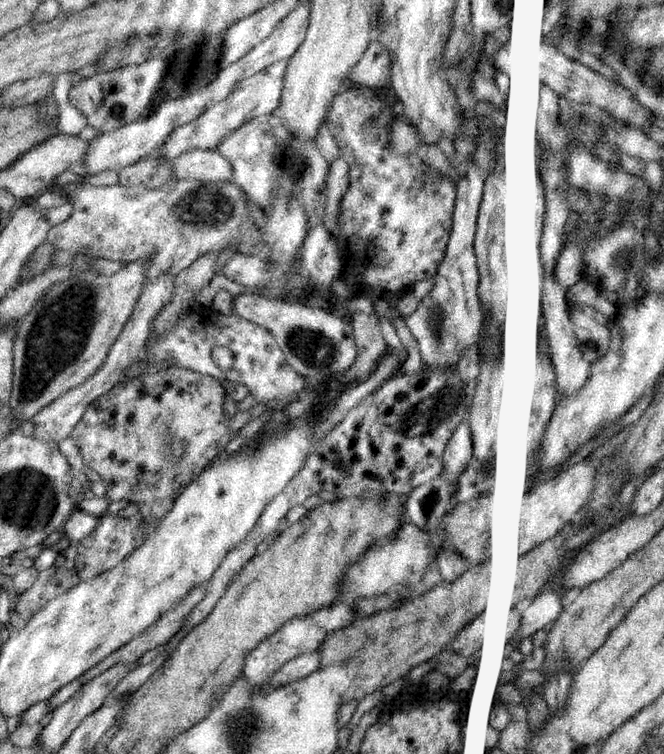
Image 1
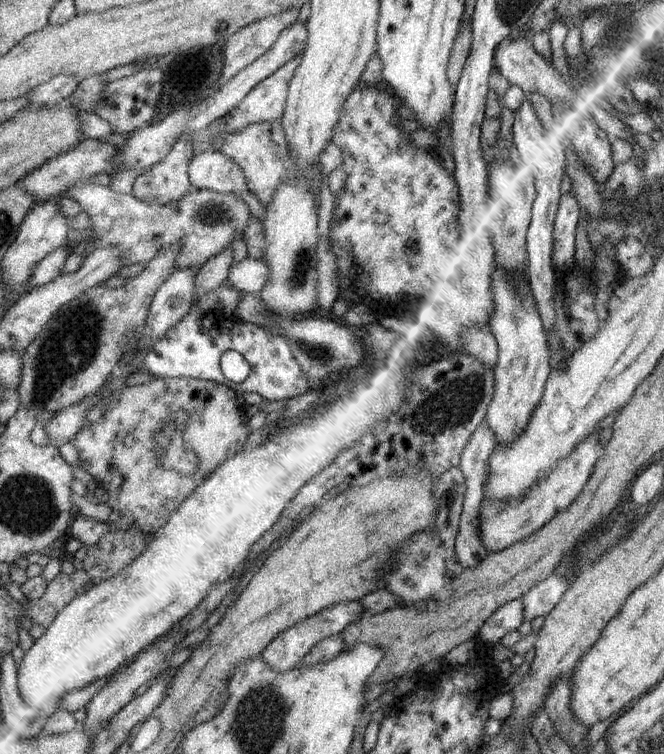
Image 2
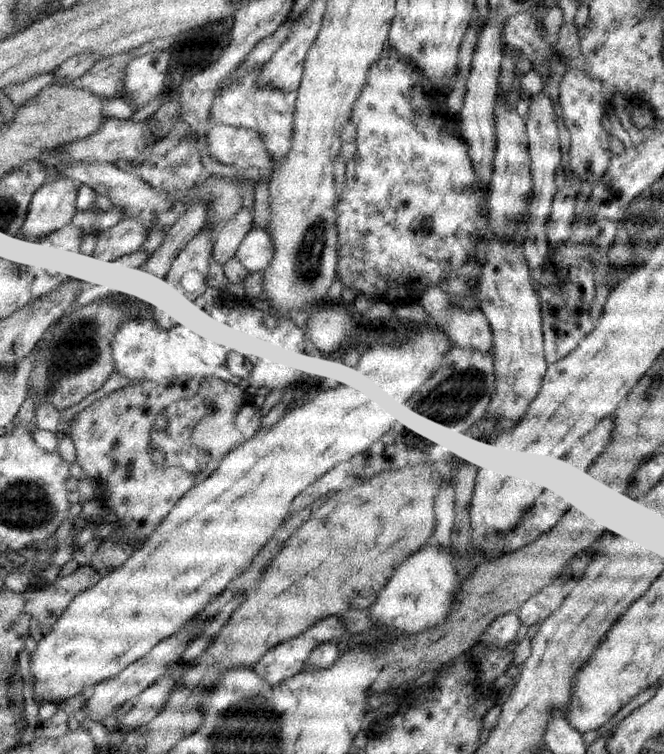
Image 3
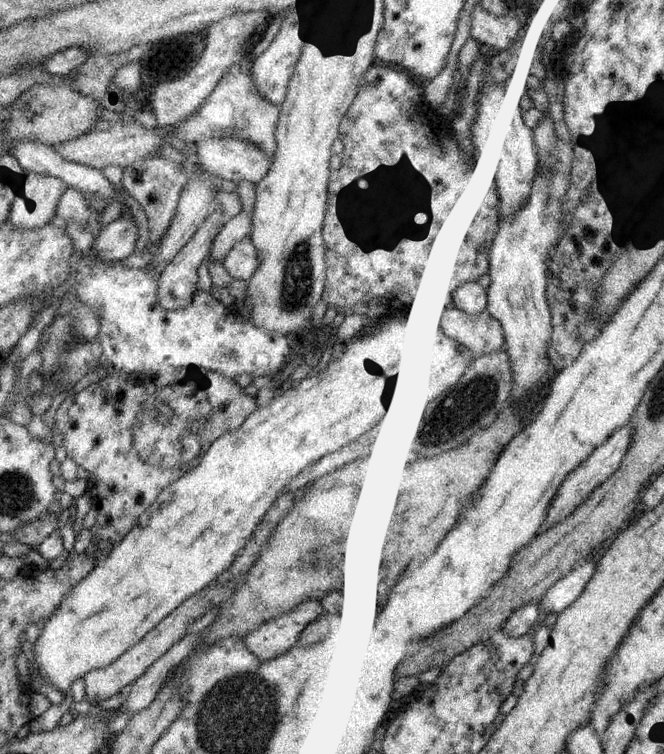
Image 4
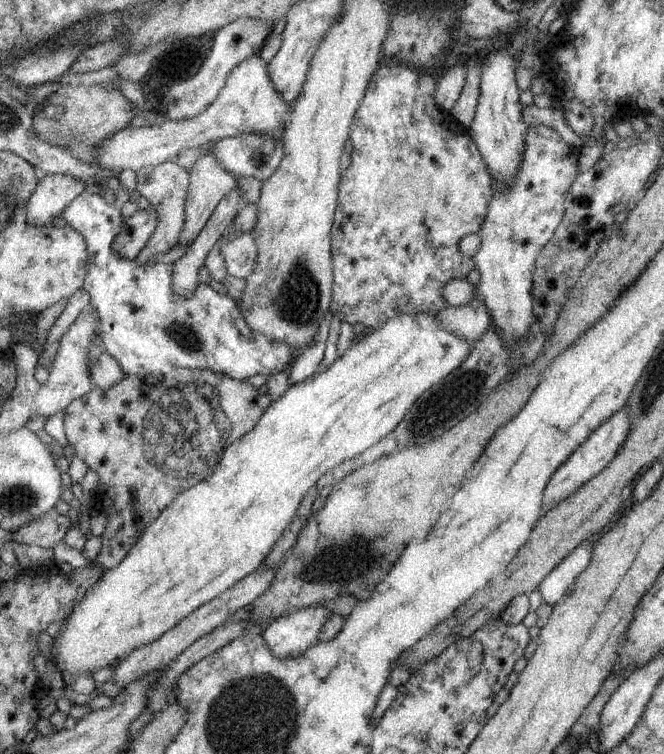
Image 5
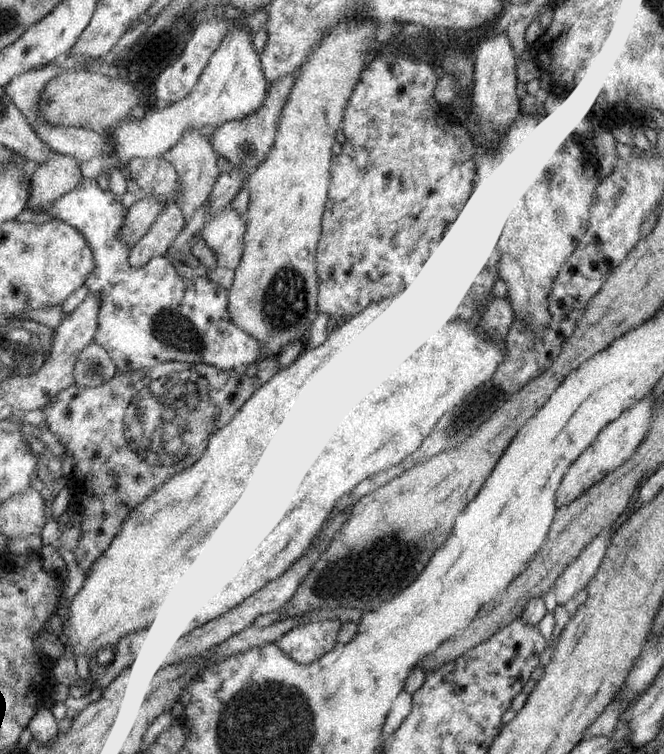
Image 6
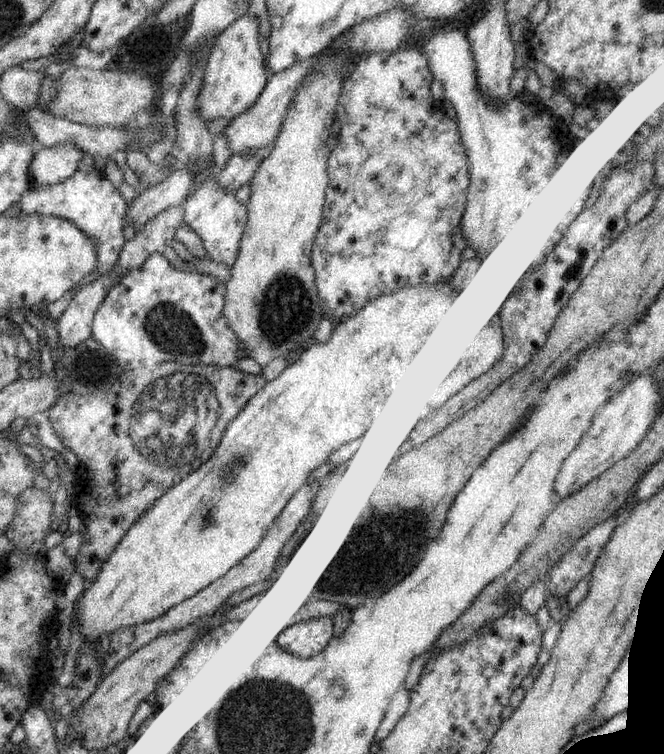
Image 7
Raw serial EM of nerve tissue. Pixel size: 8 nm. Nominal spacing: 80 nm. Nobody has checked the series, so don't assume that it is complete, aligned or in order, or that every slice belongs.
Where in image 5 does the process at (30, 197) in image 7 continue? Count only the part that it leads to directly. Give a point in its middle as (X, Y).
(148, 330)

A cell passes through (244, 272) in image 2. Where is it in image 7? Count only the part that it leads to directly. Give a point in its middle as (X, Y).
(219, 218)

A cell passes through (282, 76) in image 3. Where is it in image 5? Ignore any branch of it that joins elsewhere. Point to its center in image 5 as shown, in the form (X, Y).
(306, 24)

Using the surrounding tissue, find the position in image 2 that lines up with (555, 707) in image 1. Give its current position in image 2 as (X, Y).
(552, 699)

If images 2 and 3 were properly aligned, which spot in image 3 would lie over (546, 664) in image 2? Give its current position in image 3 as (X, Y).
(537, 679)

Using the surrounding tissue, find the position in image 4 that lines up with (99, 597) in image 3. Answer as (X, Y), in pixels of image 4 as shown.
(90, 588)

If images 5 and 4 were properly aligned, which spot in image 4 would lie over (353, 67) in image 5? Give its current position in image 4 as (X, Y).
(345, 64)

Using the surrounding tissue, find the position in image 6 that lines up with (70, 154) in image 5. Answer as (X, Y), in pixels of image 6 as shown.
(62, 148)

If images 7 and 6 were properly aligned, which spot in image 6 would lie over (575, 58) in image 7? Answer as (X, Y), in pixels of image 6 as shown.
(579, 61)

